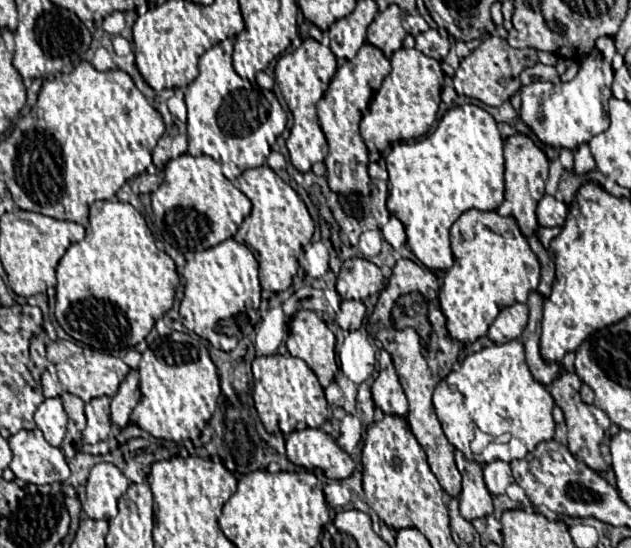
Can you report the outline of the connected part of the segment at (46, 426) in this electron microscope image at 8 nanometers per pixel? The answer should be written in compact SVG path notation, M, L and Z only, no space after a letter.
M60 397L44 399L44 403L34 413L34 421L36 421L38 429L44 433L44 439L52 447L60 447L62 445L64 435L66 435L68 415L66 415L66 411L62 407Z

